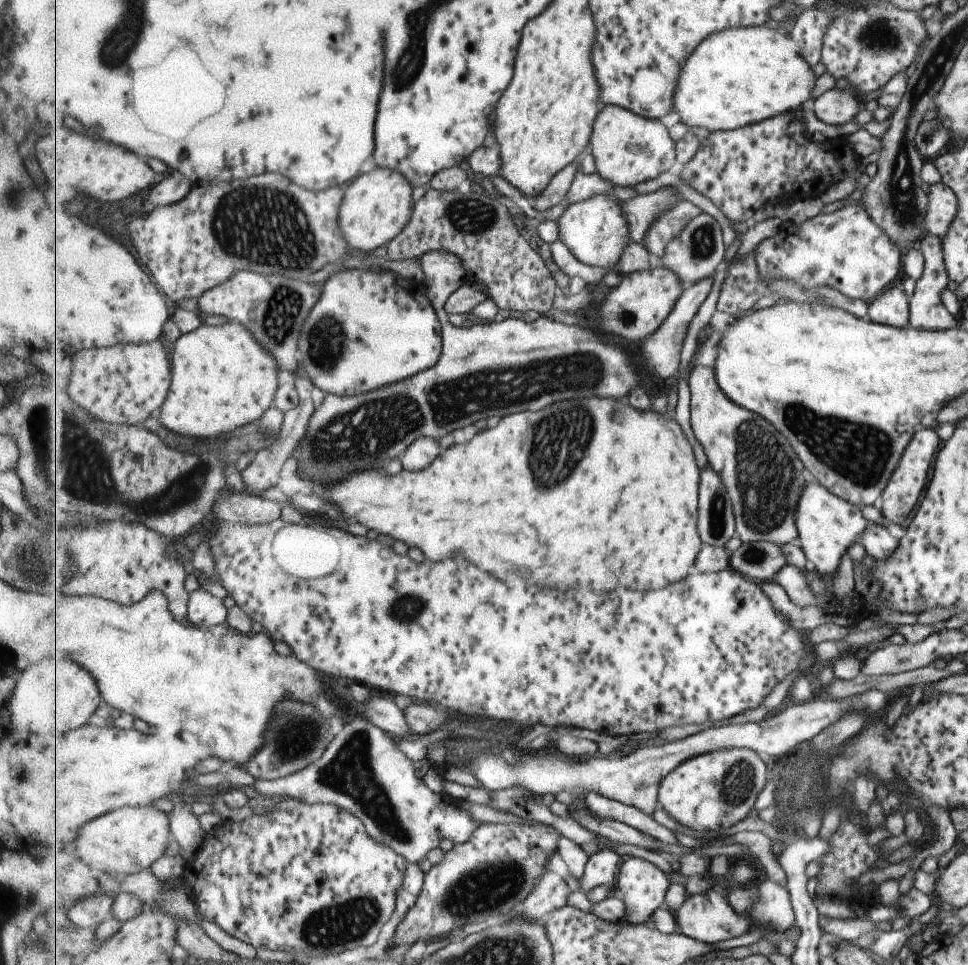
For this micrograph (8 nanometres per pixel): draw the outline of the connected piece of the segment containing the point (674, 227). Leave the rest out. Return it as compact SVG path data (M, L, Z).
M680 197L680 202L675 207L669 209L662 217L658 217L644 240L654 259L663 258L668 244L679 238L685 227L701 213L695 204Z

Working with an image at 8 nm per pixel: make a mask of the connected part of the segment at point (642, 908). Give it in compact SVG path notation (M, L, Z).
M629 857L620 867L617 892L627 907L631 924L645 924L665 902L670 880L653 862Z

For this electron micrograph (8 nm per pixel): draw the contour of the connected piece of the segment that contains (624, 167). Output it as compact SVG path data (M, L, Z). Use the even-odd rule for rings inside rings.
M604 104L596 120L590 149L596 158L598 173L614 186L635 186L671 170L677 160L675 141L658 119L650 119L619 105Z

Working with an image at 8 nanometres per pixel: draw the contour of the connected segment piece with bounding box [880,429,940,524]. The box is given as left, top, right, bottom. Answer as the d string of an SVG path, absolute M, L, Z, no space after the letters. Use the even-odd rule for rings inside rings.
M917 430L912 434L882 490L880 513L886 524L899 524L913 510L913 506L919 500L919 494L925 488L927 474L931 470L931 464L933 464L933 458L935 458L935 452L939 446L939 438L935 435L934 430Z

